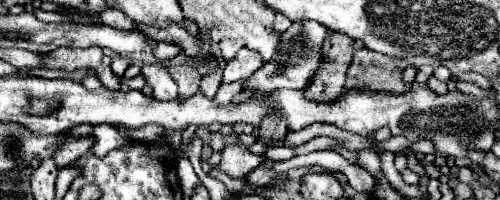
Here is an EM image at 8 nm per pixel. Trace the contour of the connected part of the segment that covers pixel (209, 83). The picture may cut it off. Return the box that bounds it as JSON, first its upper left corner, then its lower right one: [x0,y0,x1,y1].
[200,68,223,98]

